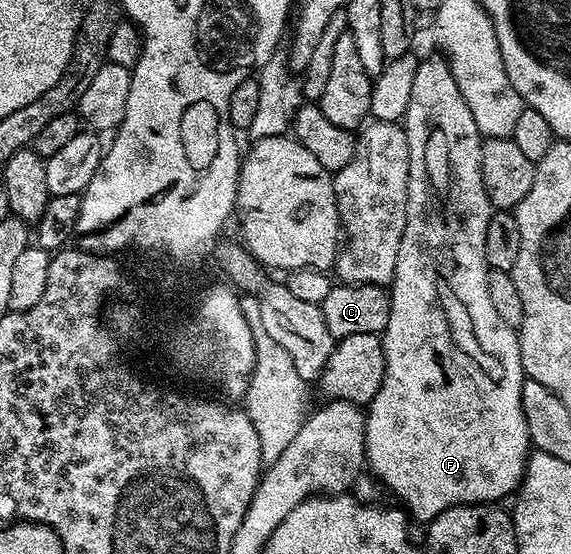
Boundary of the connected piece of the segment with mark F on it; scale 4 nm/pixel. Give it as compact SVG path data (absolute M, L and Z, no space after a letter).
M424 56L420 60L417 67L417 79L413 79L413 95L409 95L409 107L407 114L401 119L401 124L407 131L409 143L409 187L407 188L405 235L401 235L401 247L397 247L395 278L389 286L391 294L389 323L381 334L385 351L385 379L377 395L365 409L367 414L365 465L382 483L384 490L391 492L392 489L404 501L402 504L406 512L414 520L416 517L417 520L423 521L422 523L430 523L434 517L441 515L441 511L449 507L499 503L502 502L502 497L509 496L510 498L523 484L523 472L527 470L527 458L533 446L529 439L529 427L525 423L525 411L521 405L521 387L525 374L521 363L519 334L508 323L501 321L501 315L493 307L487 286L489 266L485 259L485 231L489 227L493 210L481 175L481 147L484 138L480 134L477 123L473 123L473 111L469 111L469 103L465 103L465 95L461 95L461 87L457 87L453 79L453 71L447 66L442 56L427 58Z

